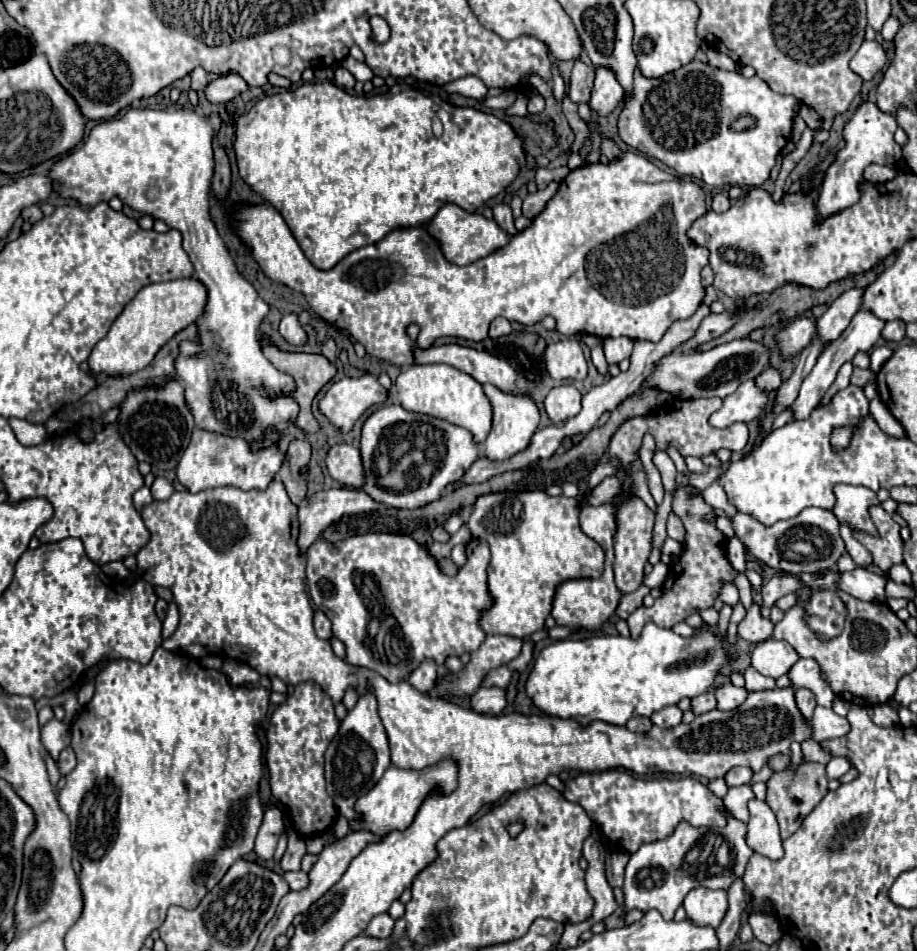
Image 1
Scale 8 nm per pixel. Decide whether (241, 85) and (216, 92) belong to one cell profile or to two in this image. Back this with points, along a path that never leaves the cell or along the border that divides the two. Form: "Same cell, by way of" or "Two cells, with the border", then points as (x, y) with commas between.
Same cell, by way of (227, 82)

